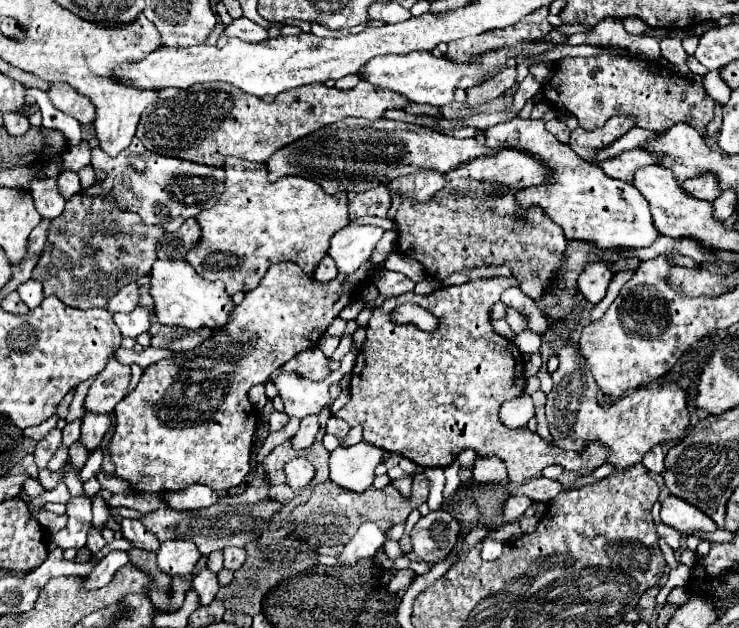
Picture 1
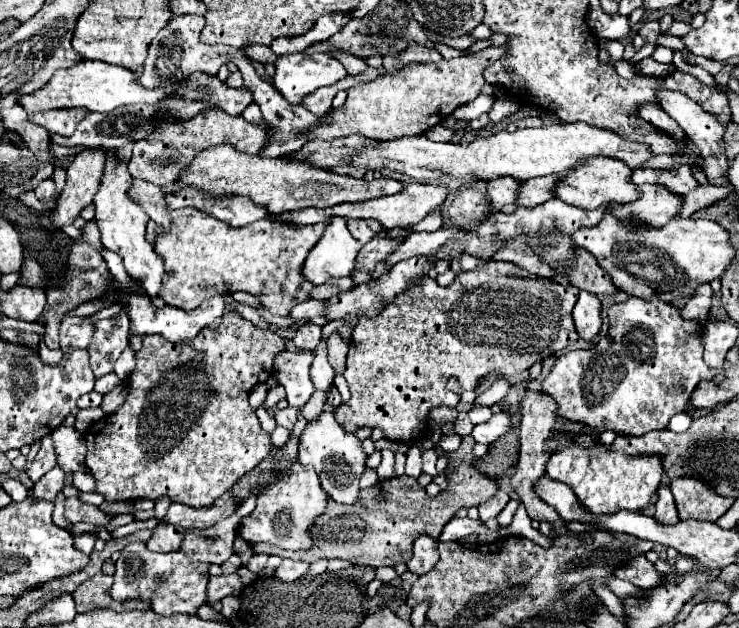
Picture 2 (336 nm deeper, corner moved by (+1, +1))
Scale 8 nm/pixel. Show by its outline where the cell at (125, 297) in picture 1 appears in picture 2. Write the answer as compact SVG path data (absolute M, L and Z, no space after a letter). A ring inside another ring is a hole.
M66 317L60 323L60 349L70 353L76 349L86 349L94 335L94 323L88 317Z

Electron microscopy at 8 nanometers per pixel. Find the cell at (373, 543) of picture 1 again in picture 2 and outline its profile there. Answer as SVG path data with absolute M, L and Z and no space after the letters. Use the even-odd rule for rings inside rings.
M282 559L280 567L274 571L274 577L280 581L296 581L308 571L310 563L298 559Z

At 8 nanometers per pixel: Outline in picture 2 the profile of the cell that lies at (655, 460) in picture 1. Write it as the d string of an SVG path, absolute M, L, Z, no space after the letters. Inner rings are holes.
M660 487L658 489L658 501L656 501L656 515L654 519L658 523L666 523L666 525L676 525L678 519L678 511L674 507L674 497L670 493L670 487Z

